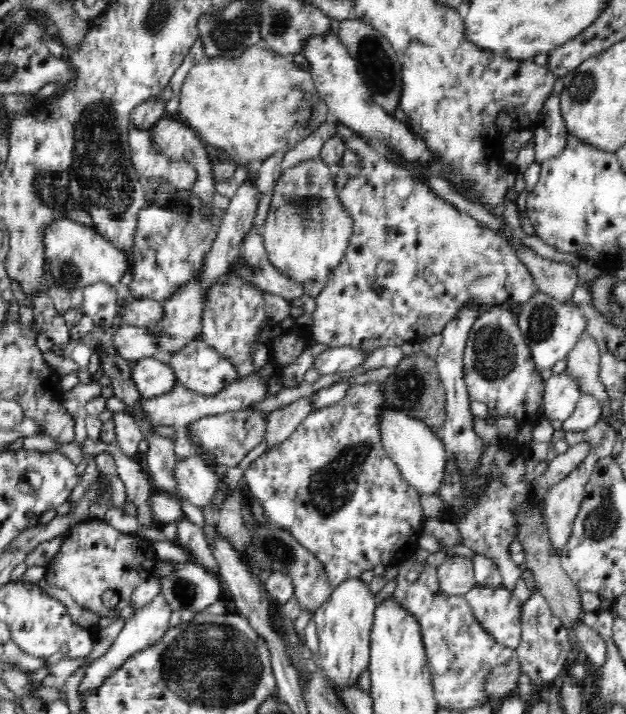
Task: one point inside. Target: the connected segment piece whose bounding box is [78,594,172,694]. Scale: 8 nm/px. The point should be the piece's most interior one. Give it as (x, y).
(148, 624)

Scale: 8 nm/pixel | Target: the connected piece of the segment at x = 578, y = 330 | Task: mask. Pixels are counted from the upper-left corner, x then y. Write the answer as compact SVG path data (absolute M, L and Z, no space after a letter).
M536 291L521 303L517 321L540 372L546 368L552 369L558 360L571 352L578 344L579 338L586 333L586 306L575 302L571 296L572 294L566 299L556 299L544 291Z

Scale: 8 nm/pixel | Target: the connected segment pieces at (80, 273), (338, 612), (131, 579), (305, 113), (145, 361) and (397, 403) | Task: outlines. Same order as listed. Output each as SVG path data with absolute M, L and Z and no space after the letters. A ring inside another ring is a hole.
M70 218L52 219L41 228L44 245L44 268L57 288L84 288L96 282L119 285L128 270L128 255L116 249L90 226Z
M342 580L330 599L316 609L312 621L317 628L319 654L330 688L336 685L358 685L358 676L368 669L370 632L377 603L368 584L362 580Z
M89 519L77 523L69 529L60 550L51 556L48 566L46 566L44 584L49 588L58 586L62 590L68 590L72 599L84 608L99 614L100 617L111 617L120 613L126 605L131 604L135 589L154 576L157 560L153 542L150 540L143 539L137 534L124 534L103 521ZM108 590L114 591L120 599L112 609L108 609L102 600L104 592L108 592Z
M252 46L236 58L208 58L203 55L185 75L178 96L180 104L178 119L191 126L204 142L208 142L232 157L237 164L264 162L274 152L288 152L308 138L322 122L326 122L328 108L320 99L315 82L309 71L284 55L274 53L270 48Z
M159 357L141 358L131 368L132 380L144 398L154 398L170 393L176 384L173 369Z
M418 351L412 356L403 357L398 365L392 366L392 374L382 383L386 404L392 413L402 412L408 417L420 419L434 432L442 430L445 421L445 388L439 377L435 360L424 352Z

